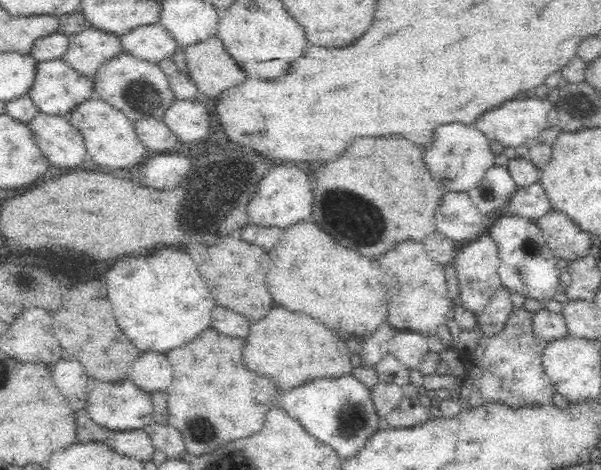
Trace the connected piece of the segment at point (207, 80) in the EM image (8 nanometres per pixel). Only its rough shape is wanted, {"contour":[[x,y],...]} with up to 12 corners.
{"contour":[[218,34],[182,47],[211,99],[250,77]]}

